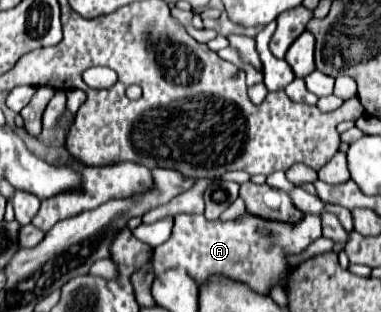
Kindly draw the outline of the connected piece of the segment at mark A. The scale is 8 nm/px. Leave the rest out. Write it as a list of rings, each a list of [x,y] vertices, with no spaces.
[[[178,214],[174,218],[170,238],[162,246],[154,248],[154,272],[162,274],[168,268],[182,266],[198,284],[206,282],[210,274],[224,274],[232,280],[248,284],[258,294],[268,294],[272,284],[286,286],[288,272],[292,270],[286,266],[286,256],[302,252],[320,236],[322,220],[312,214],[304,216],[298,224],[270,222],[250,214],[236,222],[210,222],[200,214]]]

